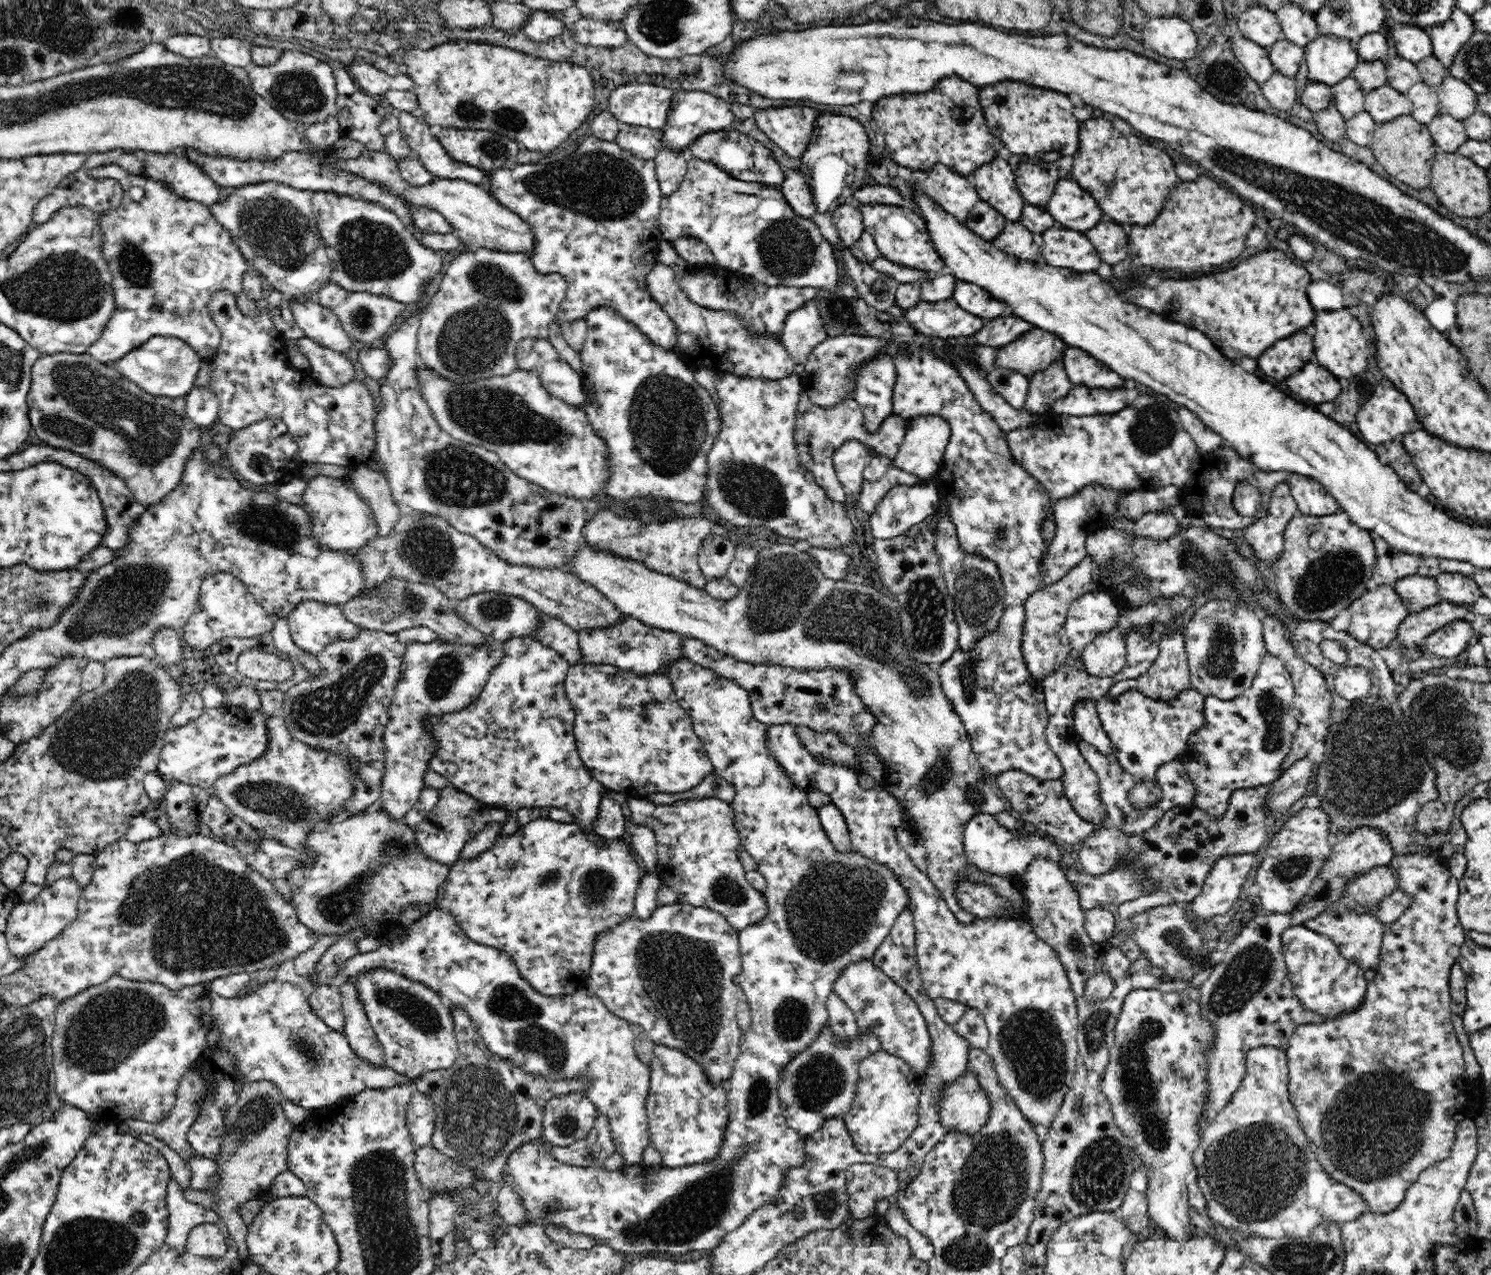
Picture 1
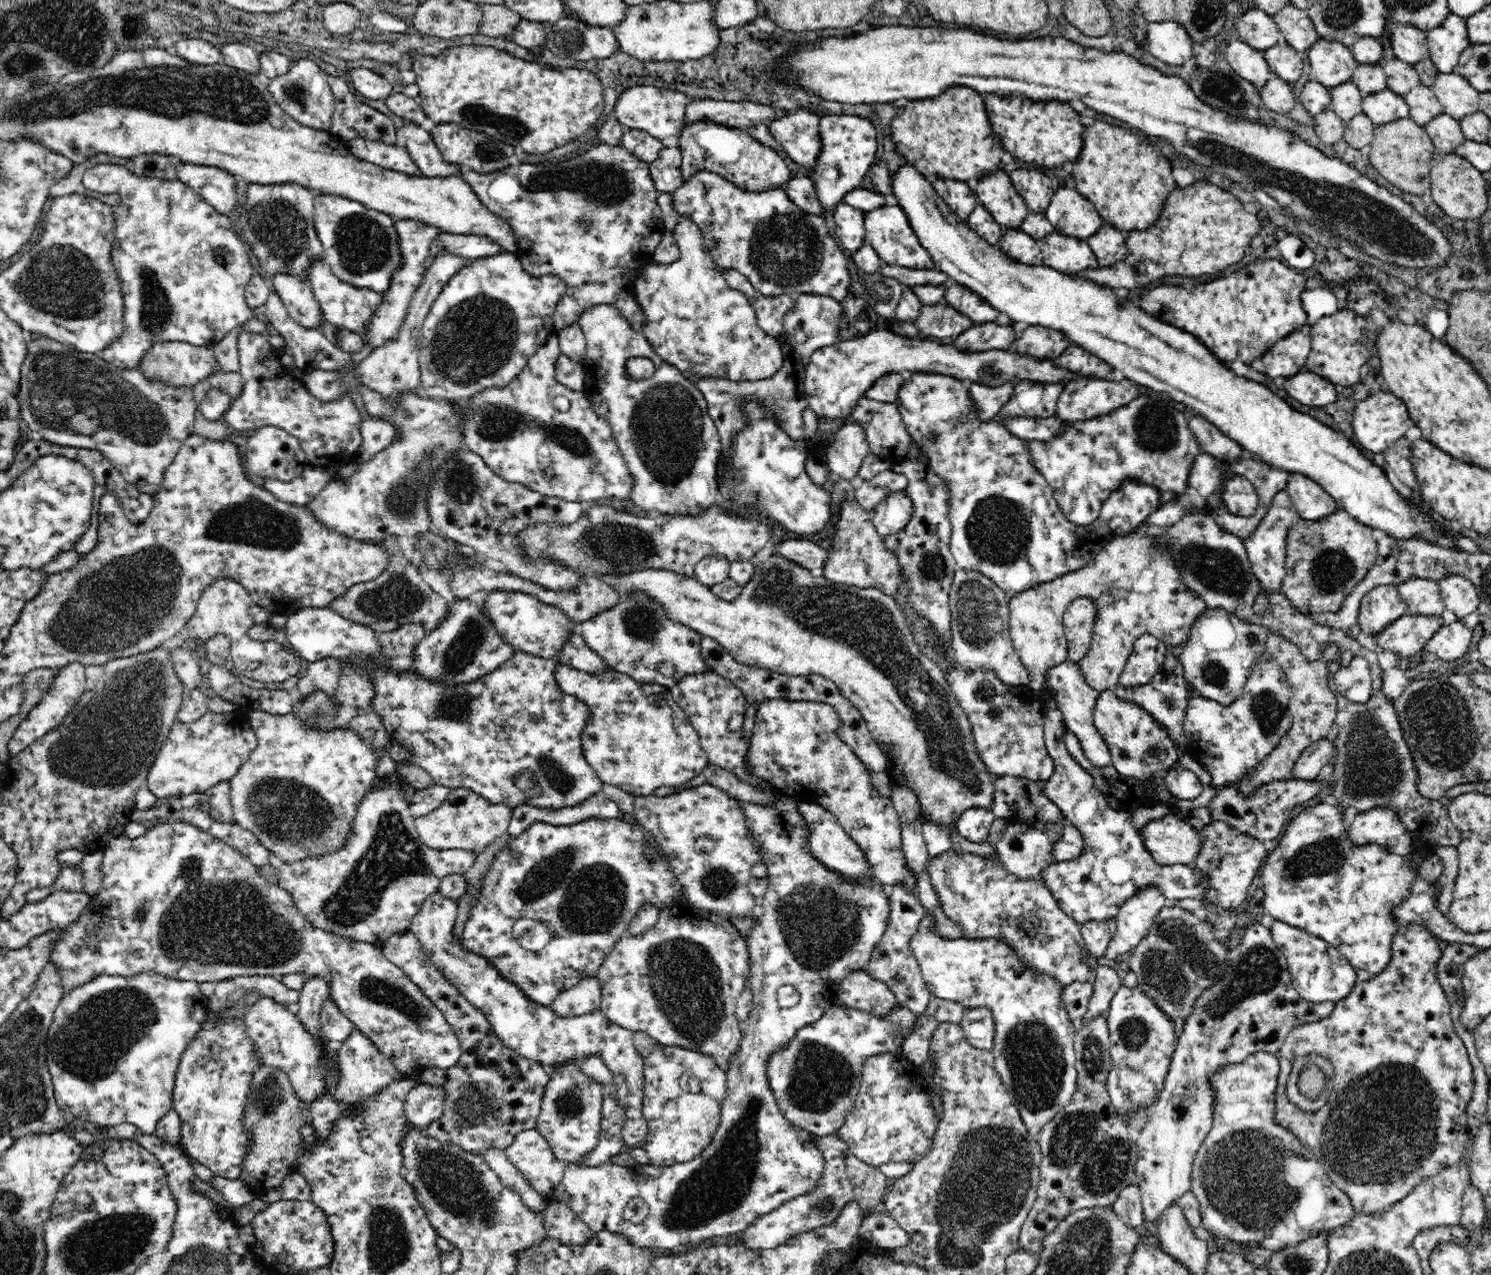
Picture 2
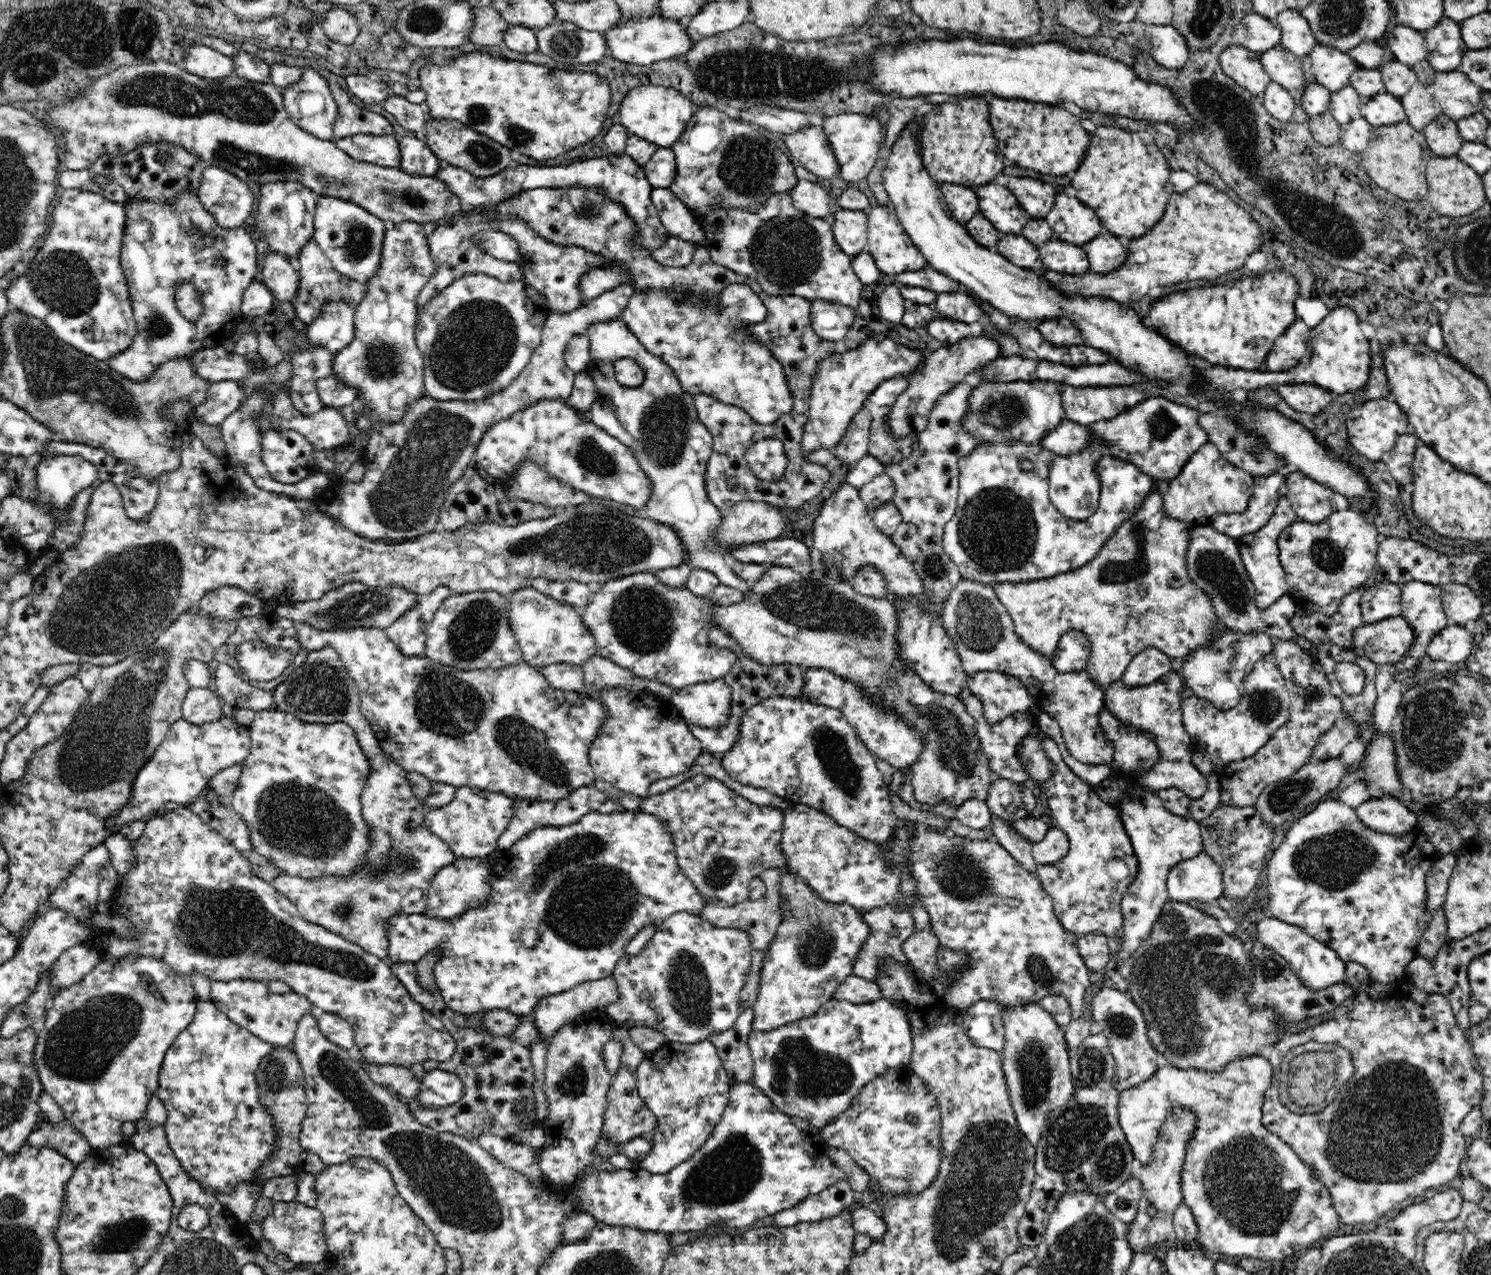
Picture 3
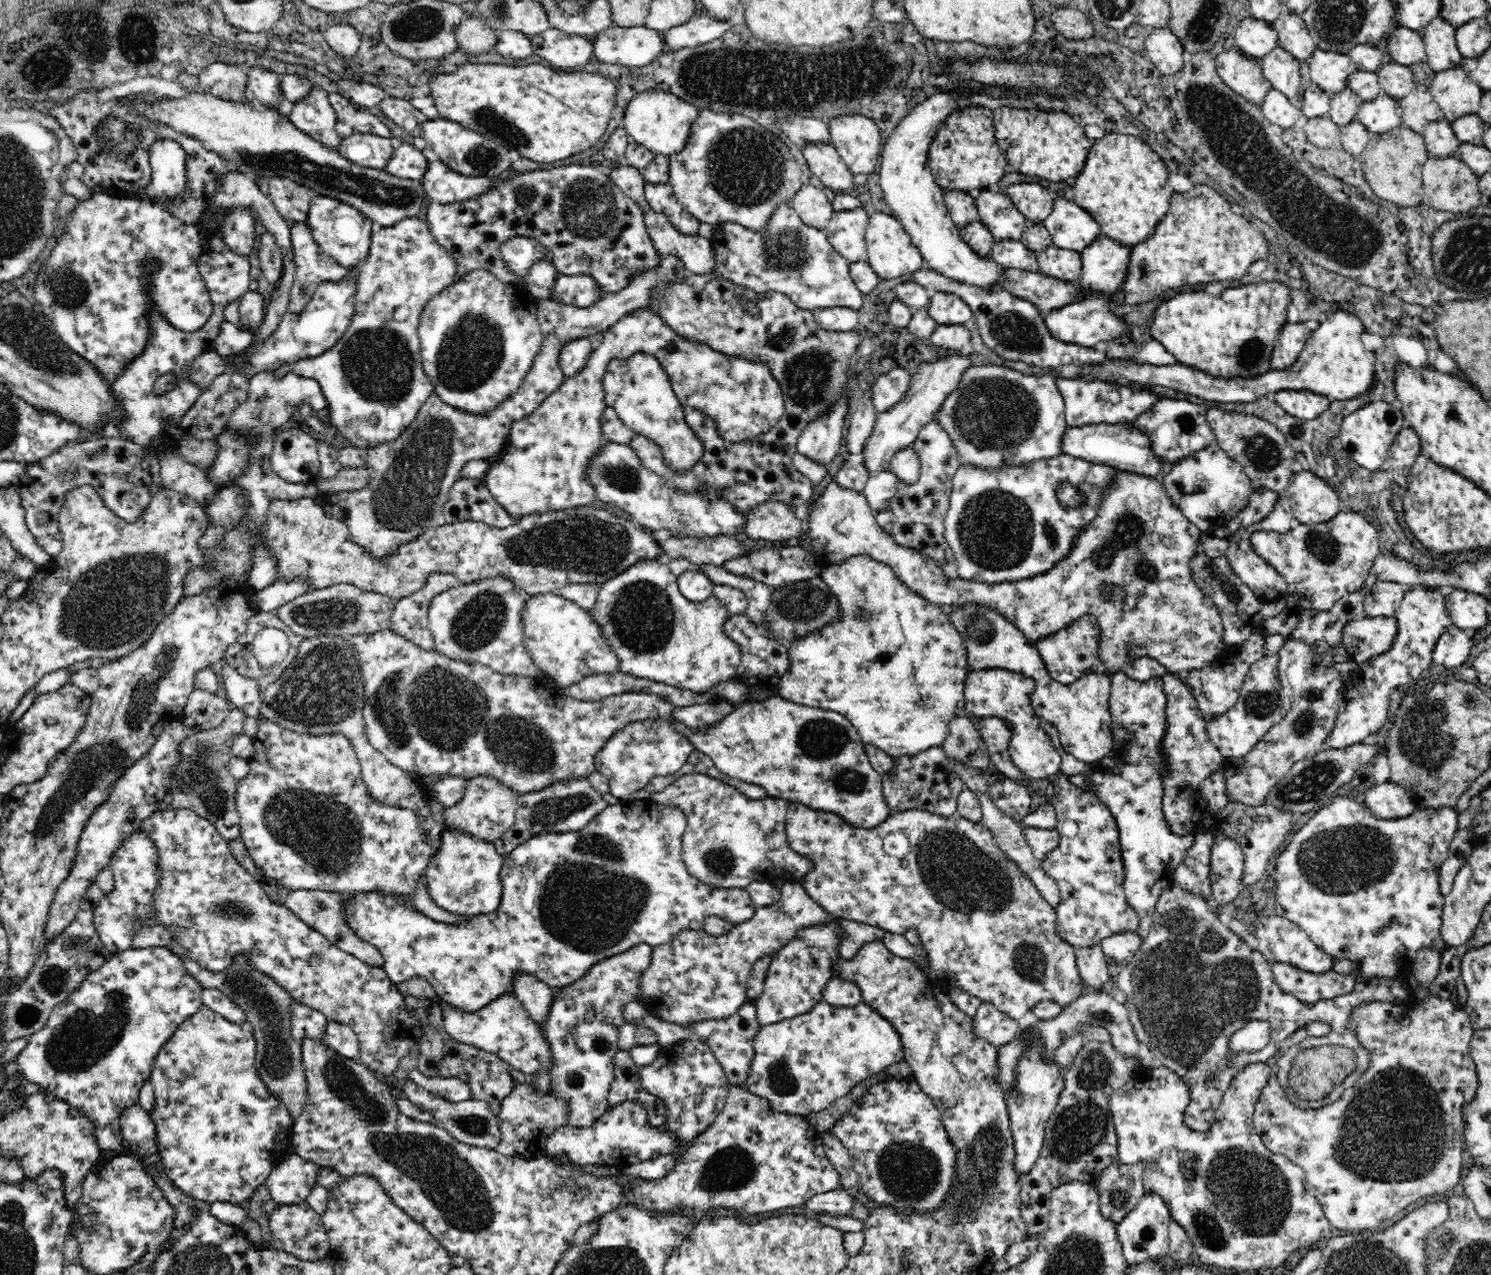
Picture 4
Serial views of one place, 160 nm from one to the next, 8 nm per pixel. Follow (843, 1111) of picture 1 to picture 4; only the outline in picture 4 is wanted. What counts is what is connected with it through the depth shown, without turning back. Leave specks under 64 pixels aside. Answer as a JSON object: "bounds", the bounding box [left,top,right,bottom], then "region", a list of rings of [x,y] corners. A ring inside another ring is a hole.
{"bounds":[739,1001,905,1117],"region":[[[820,1001],[814,1008],[812,1008],[812,1010],[810,1010],[810,1012],[800,1014],[794,1018],[786,1018],[786,1020],[775,1022],[771,1025],[761,1026],[760,1030],[755,1034],[753,1041],[755,1054],[751,1063],[750,1073],[747,1080],[744,1083],[739,1084],[739,1086],[744,1090],[749,1091],[751,1094],[766,1098],[774,1111],[782,1112],[784,1114],[799,1115],[802,1117],[806,1114],[813,1114],[826,1110],[826,1108],[832,1106],[834,1100],[840,1098],[840,1096],[848,1095],[850,1090],[852,1090],[856,1084],[859,1084],[862,1080],[866,1080],[866,1078],[870,1078],[872,1074],[879,1074],[880,1072],[883,1072],[883,1070],[886,1070],[888,1066],[900,1062],[900,1060],[903,1060],[905,1054],[902,1043],[900,1042],[900,1037],[898,1037],[898,1033],[894,1031],[892,1023],[890,1023],[888,1019],[882,1017],[882,1014],[878,1014],[878,1010],[872,1009],[868,1003],[864,1002],[859,1002],[856,1006],[852,1007],[835,1007],[834,1005],[830,1005],[830,1003]]]}

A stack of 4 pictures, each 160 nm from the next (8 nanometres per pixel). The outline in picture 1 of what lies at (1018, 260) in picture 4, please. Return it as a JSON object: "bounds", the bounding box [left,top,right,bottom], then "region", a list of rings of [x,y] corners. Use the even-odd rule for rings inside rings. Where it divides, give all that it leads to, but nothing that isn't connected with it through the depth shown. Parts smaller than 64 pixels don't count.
{"bounds":[992,221,1041,262],"region":[[[1020,221],[1008,222],[1001,233],[992,241],[1001,252],[1027,261],[1037,262],[1041,259],[1038,237],[1026,229]]]}

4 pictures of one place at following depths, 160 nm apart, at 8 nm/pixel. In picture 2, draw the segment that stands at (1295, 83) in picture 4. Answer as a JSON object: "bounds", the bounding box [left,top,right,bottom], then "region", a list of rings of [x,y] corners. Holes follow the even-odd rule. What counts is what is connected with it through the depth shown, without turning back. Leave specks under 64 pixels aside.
{"bounds":[1264,41,1304,84],"region":[[[1281,41],[1265,50],[1264,54],[1274,76],[1278,76],[1290,84],[1300,80],[1303,72],[1302,62],[1304,62],[1302,53]]]}

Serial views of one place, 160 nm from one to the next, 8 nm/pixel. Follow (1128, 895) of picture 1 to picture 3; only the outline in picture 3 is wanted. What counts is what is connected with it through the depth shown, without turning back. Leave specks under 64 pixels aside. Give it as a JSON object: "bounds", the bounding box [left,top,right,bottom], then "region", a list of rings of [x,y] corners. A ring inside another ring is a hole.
{"bounds":[1037,734,1223,938],"region":[[[1044,734],[1042,746],[1046,756],[1054,764],[1054,772],[1049,779],[1039,784],[1040,792],[1048,799],[1047,806],[1050,808],[1055,826],[1066,833],[1069,850],[1064,858],[1052,864],[1038,864],[1037,877],[1044,890],[1052,897],[1054,914],[1066,931],[1074,933],[1078,938],[1090,933],[1102,933],[1106,937],[1114,937],[1120,934],[1125,923],[1121,911],[1123,894],[1127,891],[1130,882],[1134,880],[1138,870],[1138,859],[1134,855],[1133,844],[1130,842],[1130,837],[1126,835],[1118,810],[1114,808],[1114,805],[1102,801],[1092,789],[1093,785],[1074,774],[1074,771],[1062,759],[1054,739]],[[1205,850],[1169,870],[1167,892],[1176,902],[1210,902],[1223,896],[1223,870]]]}

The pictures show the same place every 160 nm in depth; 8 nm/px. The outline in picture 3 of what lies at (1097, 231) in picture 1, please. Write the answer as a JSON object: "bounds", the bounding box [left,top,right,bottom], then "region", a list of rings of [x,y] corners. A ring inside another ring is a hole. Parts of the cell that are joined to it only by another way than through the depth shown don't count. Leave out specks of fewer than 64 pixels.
{"bounds":[1082,233,1129,274],"region":[[[1106,233],[1096,236],[1082,248],[1088,257],[1089,270],[1096,274],[1108,274],[1126,264],[1129,252],[1120,244],[1121,238]]]}

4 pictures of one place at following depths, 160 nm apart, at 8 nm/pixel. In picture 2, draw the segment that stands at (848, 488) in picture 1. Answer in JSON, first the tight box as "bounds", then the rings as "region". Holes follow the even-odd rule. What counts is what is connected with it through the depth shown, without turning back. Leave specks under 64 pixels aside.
{"bounds":[824,421,871,482],"region":[[[849,421],[837,430],[824,451],[832,476],[853,482],[856,482],[862,462],[871,452],[863,426]]]}

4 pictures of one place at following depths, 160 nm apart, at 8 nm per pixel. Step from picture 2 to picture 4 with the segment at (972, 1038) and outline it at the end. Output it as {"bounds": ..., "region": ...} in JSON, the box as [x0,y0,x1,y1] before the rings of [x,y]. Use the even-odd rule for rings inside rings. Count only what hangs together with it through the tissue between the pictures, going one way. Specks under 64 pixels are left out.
{"bounds":[973,1003,1020,1047],"region":[[[982,1003],[973,1016],[973,1033],[994,1046],[1000,1047],[1014,1040],[1020,1030],[1017,1020],[990,1003]]]}

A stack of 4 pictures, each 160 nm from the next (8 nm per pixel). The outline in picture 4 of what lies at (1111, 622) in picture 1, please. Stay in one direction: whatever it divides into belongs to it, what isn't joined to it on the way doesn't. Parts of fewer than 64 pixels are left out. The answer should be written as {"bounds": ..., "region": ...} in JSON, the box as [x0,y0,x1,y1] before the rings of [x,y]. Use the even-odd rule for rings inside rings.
{"bounds":[1033,615,1110,684],"region":[[[1093,615],[1080,616],[1079,620],[1061,629],[1058,633],[1045,637],[1040,641],[1033,642],[1038,649],[1040,657],[1046,665],[1046,669],[1050,676],[1056,682],[1070,684],[1076,682],[1087,672],[1096,672],[1100,674],[1110,675],[1109,670],[1105,668],[1105,664],[1098,658],[1098,648],[1100,648],[1100,638],[1102,638],[1102,630]]]}

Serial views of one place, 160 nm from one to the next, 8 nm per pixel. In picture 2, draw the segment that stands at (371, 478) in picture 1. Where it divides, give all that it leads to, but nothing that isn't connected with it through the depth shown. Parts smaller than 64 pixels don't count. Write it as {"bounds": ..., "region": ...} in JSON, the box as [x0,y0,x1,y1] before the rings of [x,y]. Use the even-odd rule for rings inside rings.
{"bounds":[327,536,451,634],"region":[[[394,536],[386,537],[381,542],[391,554],[386,570],[372,581],[351,587],[327,609],[356,624],[366,625],[377,634],[397,630],[410,622],[421,622],[426,632],[434,631],[451,607],[422,580],[419,571],[404,557]]]}

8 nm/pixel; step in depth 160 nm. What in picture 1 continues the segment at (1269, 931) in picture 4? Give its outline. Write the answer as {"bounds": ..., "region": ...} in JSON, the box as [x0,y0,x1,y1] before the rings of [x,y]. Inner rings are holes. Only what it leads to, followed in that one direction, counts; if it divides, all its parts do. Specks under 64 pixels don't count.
{"bounds":[1281,925,1367,1020],"region":[[[1308,925],[1288,926],[1281,935],[1282,952],[1293,991],[1303,1008],[1319,1013],[1322,1020],[1346,1010],[1357,1009],[1365,994],[1367,981],[1356,963],[1344,958],[1339,948],[1327,937],[1308,929]]]}

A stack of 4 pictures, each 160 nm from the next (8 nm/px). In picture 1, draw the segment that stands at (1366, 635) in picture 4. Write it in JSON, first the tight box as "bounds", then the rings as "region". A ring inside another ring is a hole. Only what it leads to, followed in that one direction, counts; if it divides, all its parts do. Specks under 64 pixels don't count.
{"bounds":[1397,601,1471,649],"region":[[[1442,601],[1436,606],[1422,609],[1418,613],[1410,613],[1397,629],[1397,640],[1407,649],[1414,647],[1423,649],[1423,644],[1430,634],[1454,621],[1462,621],[1471,606],[1453,606]]]}

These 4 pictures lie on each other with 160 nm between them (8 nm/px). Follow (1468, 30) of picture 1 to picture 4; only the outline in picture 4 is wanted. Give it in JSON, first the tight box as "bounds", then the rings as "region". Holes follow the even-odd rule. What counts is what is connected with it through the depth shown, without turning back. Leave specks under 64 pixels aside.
{"bounds":[1421,18,1464,73],"region":[[[1433,18],[1421,31],[1428,66],[1439,73],[1457,68],[1464,59],[1456,46],[1456,29],[1445,18]]]}

